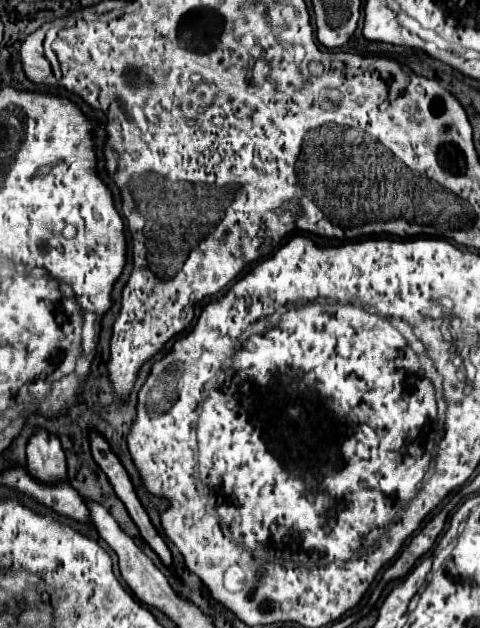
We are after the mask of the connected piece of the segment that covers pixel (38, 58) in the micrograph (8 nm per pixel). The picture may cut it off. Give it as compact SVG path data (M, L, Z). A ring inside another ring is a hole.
M43 24L39 30L31 32L21 44L23 70L33 84L49 84L49 62L43 54L43 36L47 30L49 24Z

